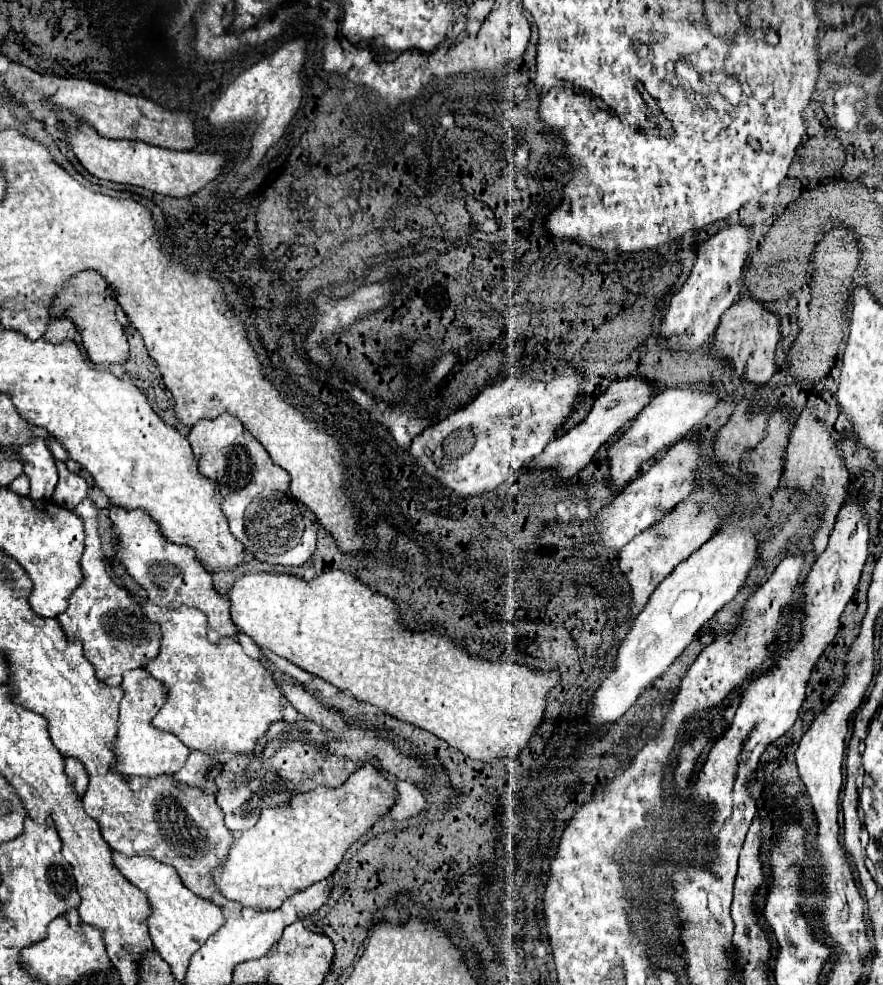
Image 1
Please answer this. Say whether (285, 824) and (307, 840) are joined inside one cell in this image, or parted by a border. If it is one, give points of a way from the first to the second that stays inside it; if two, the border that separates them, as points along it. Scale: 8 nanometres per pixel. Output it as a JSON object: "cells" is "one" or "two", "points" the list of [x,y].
{"cells":"one","points":[[293,838]]}

